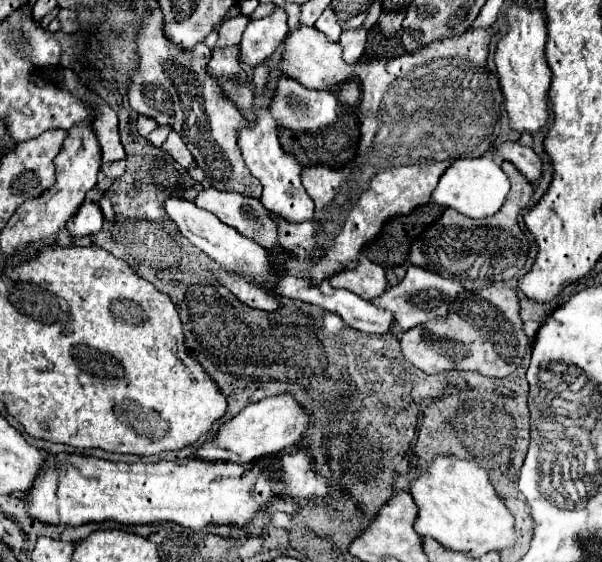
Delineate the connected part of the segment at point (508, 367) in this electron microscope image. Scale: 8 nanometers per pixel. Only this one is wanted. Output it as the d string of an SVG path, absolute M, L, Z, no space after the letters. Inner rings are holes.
M498 285L474 293L464 293L464 297L460 297L456 305L452 305L452 313L444 321L428 321L428 325L422 325L420 329L410 329L408 333L404 333L404 337L400 337L404 357L424 373L432 375L448 369L460 369L476 371L494 379L502 379L514 373L514 369L520 367L530 343L532 339L524 333L524 325L520 321L520 299L516 291Z

